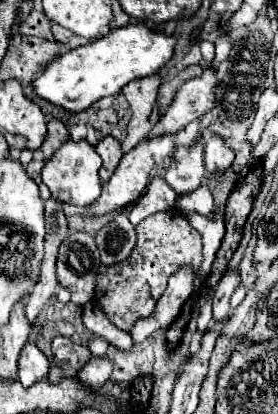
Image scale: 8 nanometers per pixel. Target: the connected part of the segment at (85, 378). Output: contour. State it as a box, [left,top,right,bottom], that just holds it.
[78,356,112,392]

